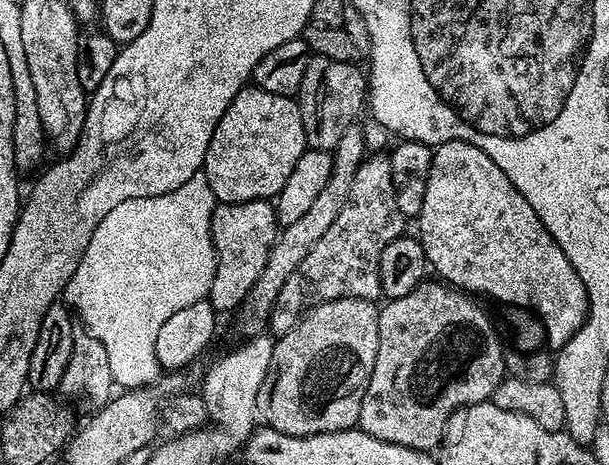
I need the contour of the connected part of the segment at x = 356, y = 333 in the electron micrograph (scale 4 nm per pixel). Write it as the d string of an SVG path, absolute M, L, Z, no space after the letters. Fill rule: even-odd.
M337 298L306 311L289 332L275 341L272 364L258 393L258 418L276 432L294 437L355 429L364 392L376 364L378 311L375 303L363 298Z

